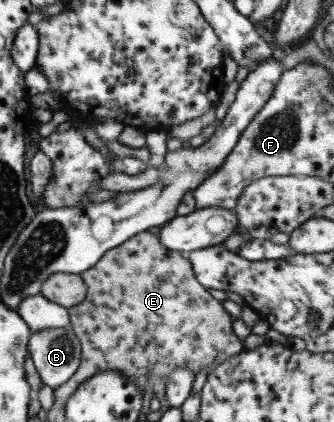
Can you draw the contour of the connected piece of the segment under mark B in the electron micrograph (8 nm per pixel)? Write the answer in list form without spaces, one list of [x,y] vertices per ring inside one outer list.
[[[68,325],[31,332],[27,339],[32,366],[40,382],[51,389],[64,384],[76,372],[80,352],[80,343]]]

